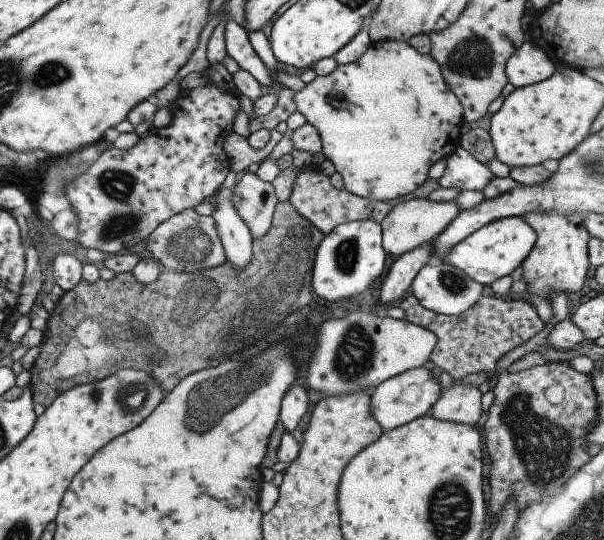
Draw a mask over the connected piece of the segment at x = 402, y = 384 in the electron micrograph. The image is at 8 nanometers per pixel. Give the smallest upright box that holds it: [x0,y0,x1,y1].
[368,367,441,431]

